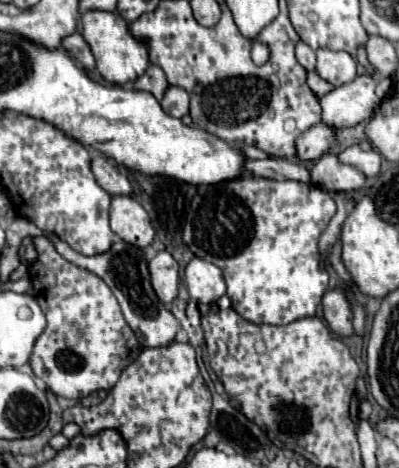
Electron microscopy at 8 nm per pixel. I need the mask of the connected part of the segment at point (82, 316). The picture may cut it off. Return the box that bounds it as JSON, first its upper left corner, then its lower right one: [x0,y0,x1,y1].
[30,237,142,401]

